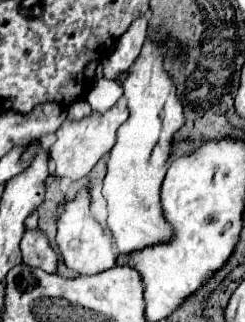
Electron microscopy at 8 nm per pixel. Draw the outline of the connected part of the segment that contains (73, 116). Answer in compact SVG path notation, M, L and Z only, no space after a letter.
M79 100L67 108L67 117L71 120L81 120L91 114L92 108L86 100Z

